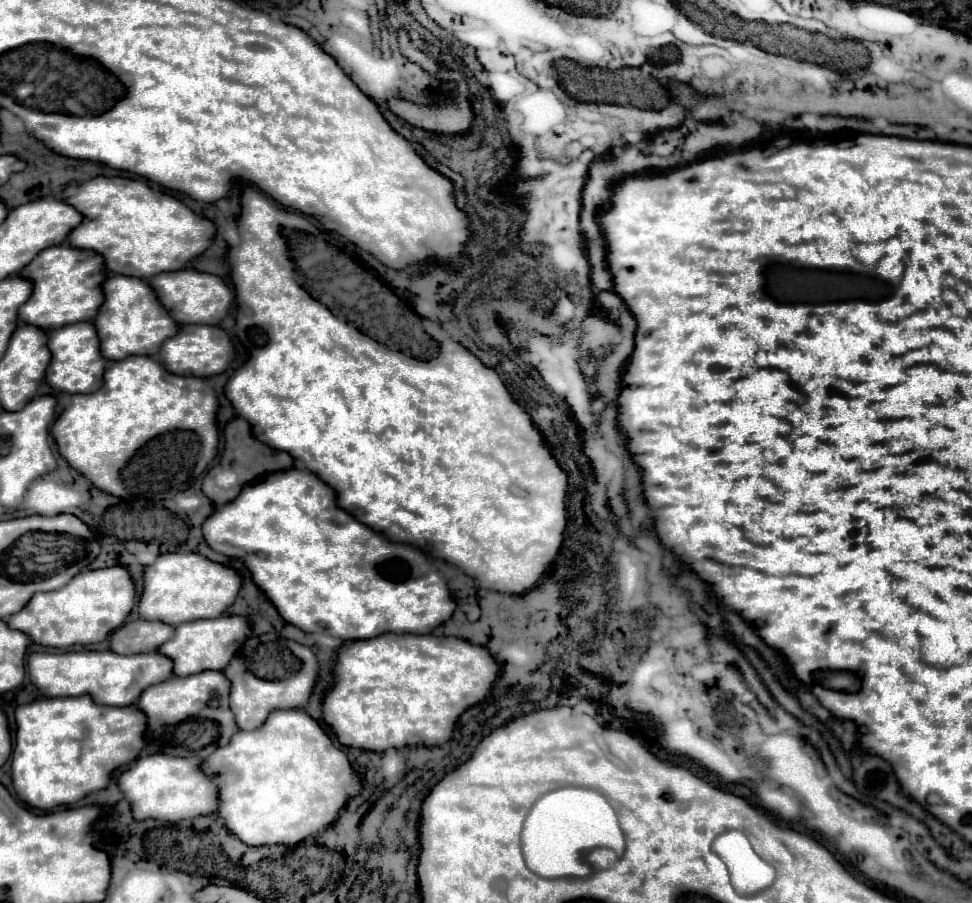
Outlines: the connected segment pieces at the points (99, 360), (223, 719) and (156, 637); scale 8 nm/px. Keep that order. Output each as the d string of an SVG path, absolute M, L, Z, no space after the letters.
M91 323L65 325L49 333L47 347L51 351L51 361L45 371L45 381L63 393L93 393L101 385L101 373L105 371L105 359L97 353L97 337L93 337Z
M205 671L197 675L187 677L171 677L167 681L161 681L157 685L147 687L139 699L135 701L135 707L147 717L147 729L145 729L145 741L147 741L147 753L163 753L165 755L179 755L179 757L199 757L205 759L217 745L227 745L229 737L237 733L237 723L233 721L233 713L229 713L229 681L221 677L221 671Z
M131 621L109 635L109 651L119 655L135 655L155 651L157 645L173 635L171 625L157 625L157 621Z

